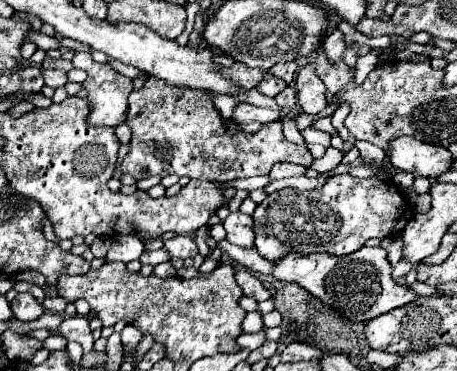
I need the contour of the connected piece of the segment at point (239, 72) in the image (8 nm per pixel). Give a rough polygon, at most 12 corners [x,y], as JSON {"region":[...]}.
{"region":[[243,62],[223,68],[225,78],[235,78],[241,86],[253,88],[261,82],[261,70]]}

